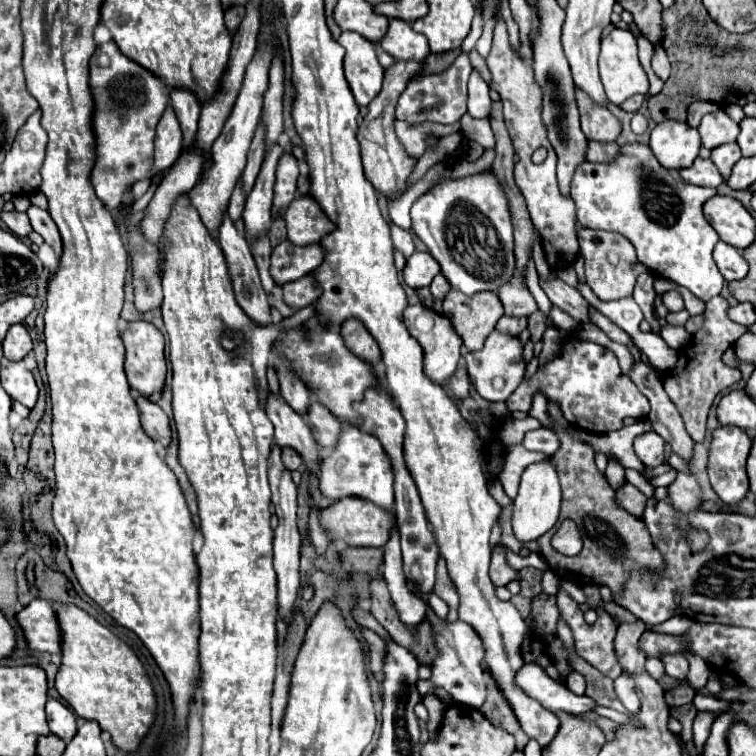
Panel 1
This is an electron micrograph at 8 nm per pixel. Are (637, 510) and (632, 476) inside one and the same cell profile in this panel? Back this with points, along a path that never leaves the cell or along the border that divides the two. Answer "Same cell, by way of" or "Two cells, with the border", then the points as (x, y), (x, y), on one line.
Two cells, with the border (626, 482), (631, 483), (632, 485), (634, 485), (634, 487), (637, 487), (637, 489), (639, 489), (644, 495), (646, 495), (648, 499)

